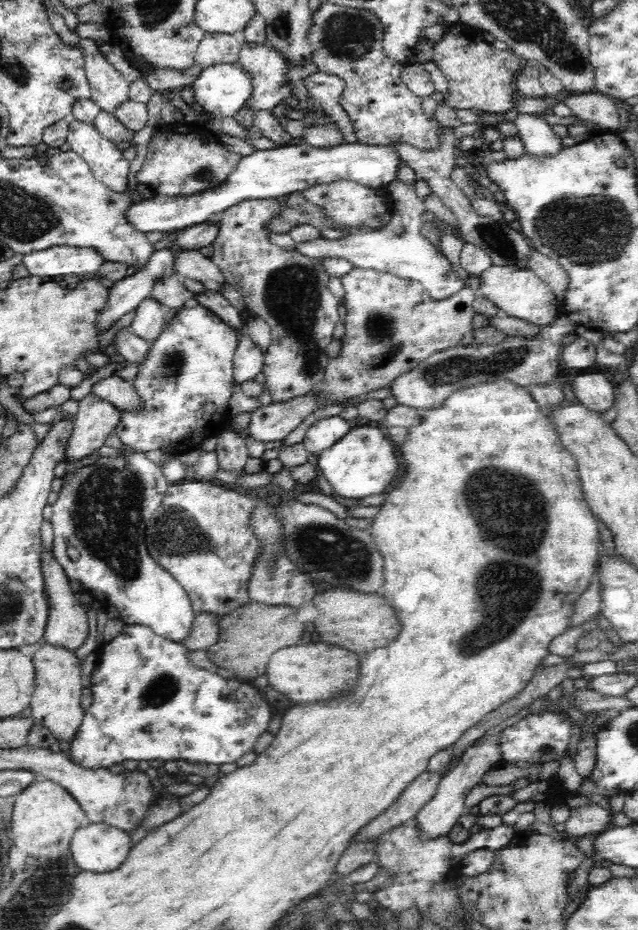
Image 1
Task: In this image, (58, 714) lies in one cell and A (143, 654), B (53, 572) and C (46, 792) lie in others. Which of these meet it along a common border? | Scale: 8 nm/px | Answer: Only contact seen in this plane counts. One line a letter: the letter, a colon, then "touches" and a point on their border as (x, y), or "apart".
A: touches (78, 726)
B: touches (58, 644)
C: apart

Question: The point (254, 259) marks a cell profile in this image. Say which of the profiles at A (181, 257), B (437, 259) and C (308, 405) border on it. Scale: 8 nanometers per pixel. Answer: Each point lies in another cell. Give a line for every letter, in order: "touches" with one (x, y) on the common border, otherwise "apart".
A: touches (218, 268)
B: touches (305, 257)
C: touches (291, 398)

